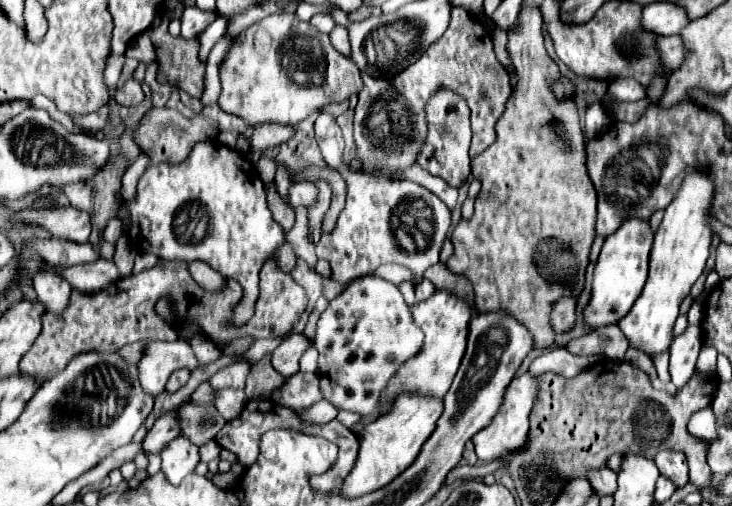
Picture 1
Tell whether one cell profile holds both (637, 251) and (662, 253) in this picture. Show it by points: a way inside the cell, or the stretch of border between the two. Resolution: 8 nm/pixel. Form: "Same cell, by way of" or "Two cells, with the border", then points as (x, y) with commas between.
Two cells, with the border (618, 324), (635, 305), (637, 298), (639, 298), (645, 287), (648, 278), (650, 253), (654, 242), (654, 231)

